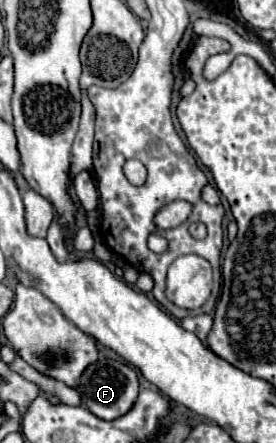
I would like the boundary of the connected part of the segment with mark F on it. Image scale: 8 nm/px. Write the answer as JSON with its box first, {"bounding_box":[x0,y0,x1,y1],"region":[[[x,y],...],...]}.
{"bounding_box":[77,359,139,421],"region":[[[105,359],[103,365],[93,363],[83,371],[77,391],[81,395],[85,409],[89,409],[99,419],[113,421],[117,417],[125,415],[135,405],[137,395],[139,395],[139,379],[137,379],[137,373],[127,363],[121,363],[115,359]]]}

